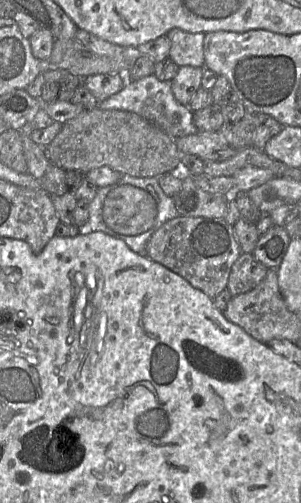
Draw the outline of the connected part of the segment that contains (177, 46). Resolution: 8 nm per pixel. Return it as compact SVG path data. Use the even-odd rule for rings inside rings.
M179 29L169 31L169 58L179 67L205 67L204 38L206 33L187 33Z

